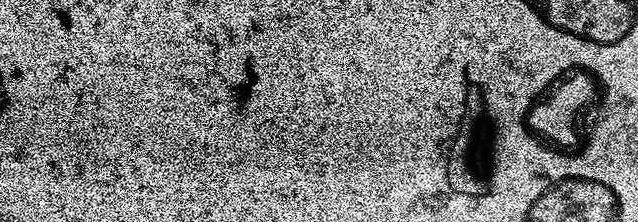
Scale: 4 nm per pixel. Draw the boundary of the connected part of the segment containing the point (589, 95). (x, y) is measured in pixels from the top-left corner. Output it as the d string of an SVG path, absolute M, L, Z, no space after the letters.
M559 69L555 79L547 81L527 105L530 109L523 109L523 133L539 149L547 149L551 157L567 157L571 161L571 157L587 153L587 145L595 141L595 129L607 117L607 85L603 85L603 77L595 69Z

